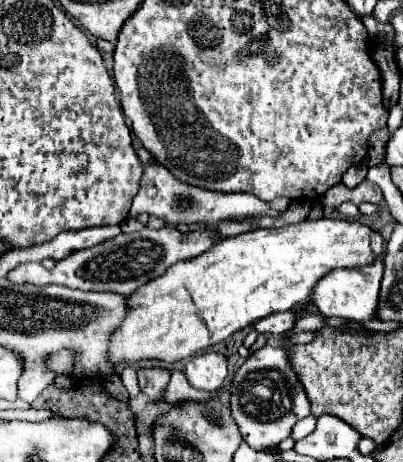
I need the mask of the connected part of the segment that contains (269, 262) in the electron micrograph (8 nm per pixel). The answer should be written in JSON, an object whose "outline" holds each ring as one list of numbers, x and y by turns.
{"outline":[[321,217,315,221,301,221,297,225,283,225,279,229,255,229,227,237,195,259,177,261,173,269,167,269,161,277,141,285,137,293,131,293,127,297,125,319,109,337,107,361,113,369,143,359,157,359,167,363,181,361,225,341,235,331,241,331,271,313,291,311,295,305,307,303,313,295,313,285,317,285,317,281,325,277,325,273,331,273,333,269,371,265,379,255,383,255,381,233,351,219]]}

